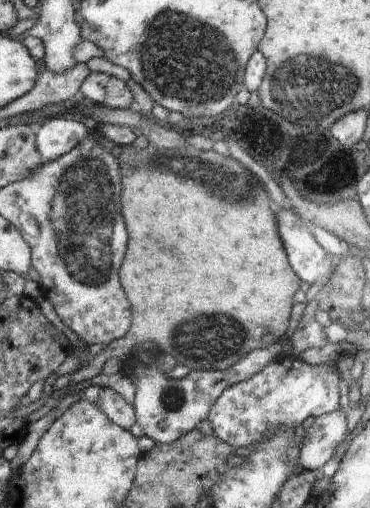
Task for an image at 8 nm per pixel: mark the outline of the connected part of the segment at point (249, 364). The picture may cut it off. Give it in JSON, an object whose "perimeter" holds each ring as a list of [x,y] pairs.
{"perimeter":[[[288,340],[270,345],[264,349],[255,349],[247,353],[237,364],[228,366],[223,370],[194,370],[182,379],[171,379],[159,371],[153,360],[148,373],[134,373],[135,358],[123,361],[120,373],[124,376],[135,374],[136,394],[133,408],[135,420],[144,430],[144,435],[151,437],[156,444],[169,444],[176,441],[181,435],[196,429],[209,416],[211,407],[222,395],[222,392],[234,384],[246,381],[260,370],[263,370],[270,362],[288,356],[293,353],[293,345]]]}

